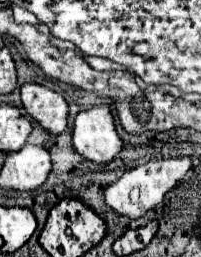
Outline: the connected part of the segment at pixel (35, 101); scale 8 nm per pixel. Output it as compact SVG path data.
M27 83L21 87L21 101L25 111L51 135L61 135L67 129L67 103L65 99L37 83Z

